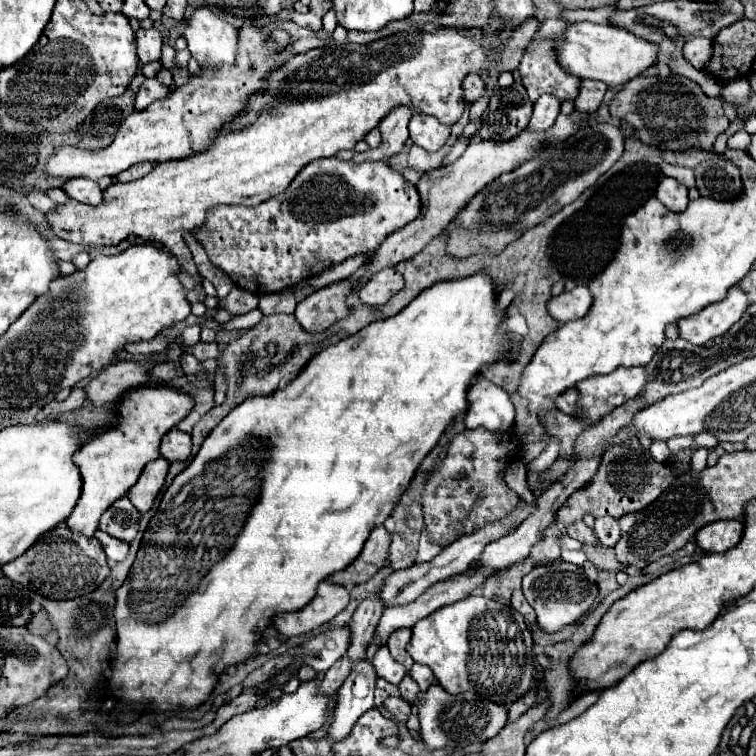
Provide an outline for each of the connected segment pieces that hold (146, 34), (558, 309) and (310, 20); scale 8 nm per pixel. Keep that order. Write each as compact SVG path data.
M138 29L136 43L138 43L138 57L142 63L160 61L162 35L158 33L158 29Z
M578 285L572 291L564 291L558 297L552 297L548 303L550 315L560 323L582 319L590 311L590 307L592 307L592 293L586 285Z
M292 11L292 15L294 15L294 21L298 23L298 25L302 25L302 27L310 27L312 31L320 31L322 29L322 19L318 19L316 15L300 15L300 13L296 13L296 11Z

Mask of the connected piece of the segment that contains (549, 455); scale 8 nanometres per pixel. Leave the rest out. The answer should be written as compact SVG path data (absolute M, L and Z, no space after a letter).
M550 437L546 449L540 453L538 459L534 459L532 463L528 463L528 469L536 469L536 471L544 471L548 465L552 465L552 461L558 457L558 449L560 449L560 441L556 437Z

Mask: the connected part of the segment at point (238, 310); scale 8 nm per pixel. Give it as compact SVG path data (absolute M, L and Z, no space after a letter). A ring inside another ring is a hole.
M234 287L230 291L230 295L220 301L220 307L226 309L228 313L232 313L232 315L244 315L244 313L248 313L248 311L258 307L258 297L248 293L248 291L244 291L244 289Z

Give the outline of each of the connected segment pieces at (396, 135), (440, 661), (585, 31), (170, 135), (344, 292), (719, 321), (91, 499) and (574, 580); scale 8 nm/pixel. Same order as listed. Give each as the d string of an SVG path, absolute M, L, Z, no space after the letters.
M400 105L398 109L390 111L388 117L384 117L384 121L380 121L380 131L382 131L382 143L380 149L372 149L372 151L364 151L364 153L356 153L354 161L362 163L362 161L386 161L392 155L400 153L406 139L408 139L408 121L412 119L414 109L412 105Z
M466 597L446 605L412 627L410 657L432 669L438 683L452 695L474 691L510 707L532 689L532 633L524 617L510 605L486 597Z
M590 21L570 23L564 31L564 37L556 39L554 53L556 53L558 65L566 73L576 75L580 79L596 79L606 83L608 87L628 83L632 77L640 75L644 69L648 69L656 61L656 45L624 29L612 27L612 25L596 25Z
M244 25L238 33L238 57L234 65L220 65L220 69L202 67L200 73L192 75L186 85L176 87L170 97L154 101L148 109L134 111L128 119L124 119L108 147L100 151L88 151L66 145L48 159L44 173L62 181L74 177L98 181L104 175L114 177L142 161L158 163L168 159L186 159L198 151L204 151L212 145L214 133L222 127L222 123L244 109L248 95L266 89L264 81L278 65L280 57L274 51L272 37L262 35L252 25Z
M344 279L324 289L318 289L304 301L300 301L296 307L296 317L302 329L306 329L308 333L318 333L346 317L350 311L346 307L346 297L352 293L352 287L354 281Z
M738 285L732 287L726 295L726 299L708 305L694 317L682 319L678 323L680 337L694 343L704 345L716 337L722 337L740 317L746 313L750 301L748 293L744 293Z
M140 387L134 393L126 393L118 405L120 417L110 427L110 431L90 439L74 455L74 463L82 473L82 495L66 519L66 525L72 533L82 533L92 537L98 531L102 513L138 481L144 465L160 457L158 445L164 433L176 427L184 415L192 409L192 397L170 387Z
M554 563L548 567L534 567L524 579L522 579L522 591L526 601L532 605L532 609L538 615L538 625L546 633L556 633L564 629L566 625L576 623L580 617L584 617L598 595L598 587L594 581L590 581L582 567L572 563Z

